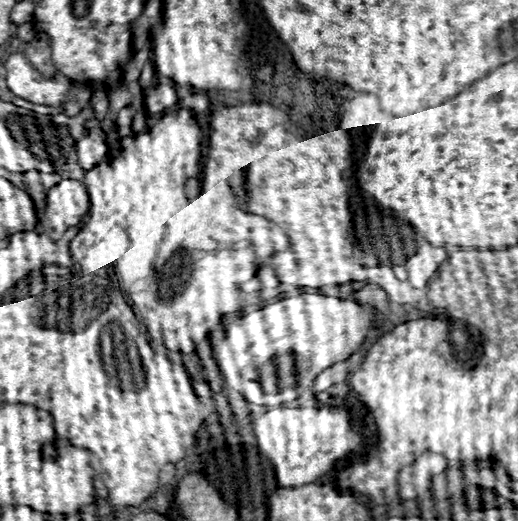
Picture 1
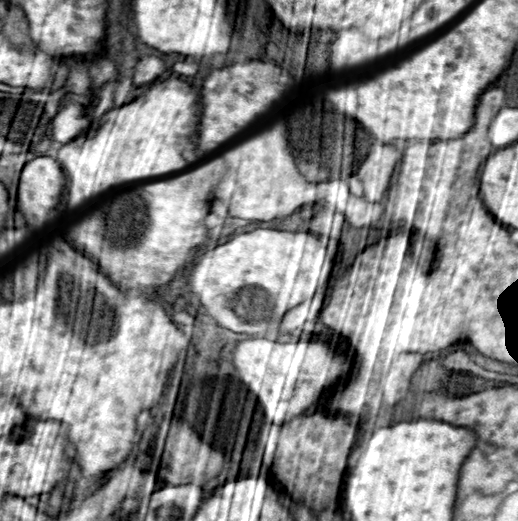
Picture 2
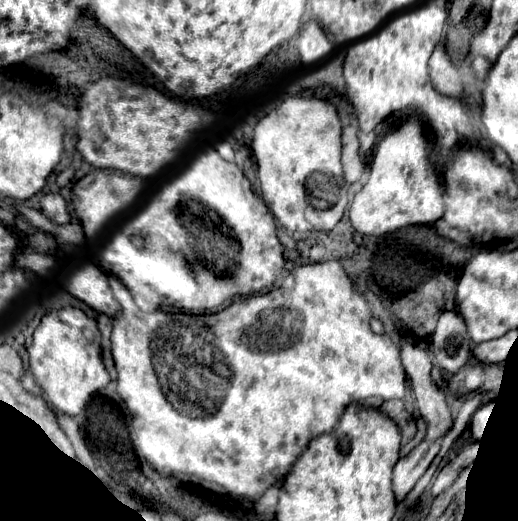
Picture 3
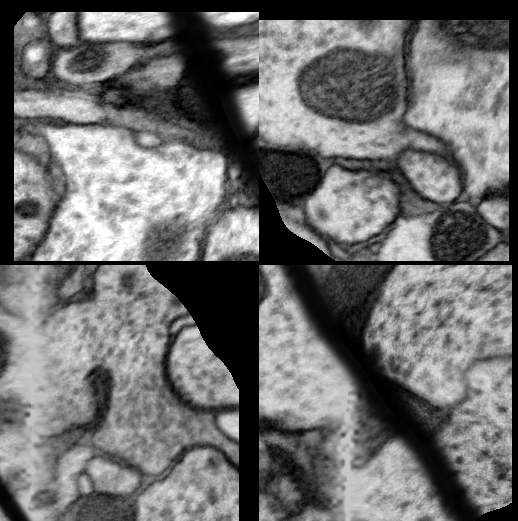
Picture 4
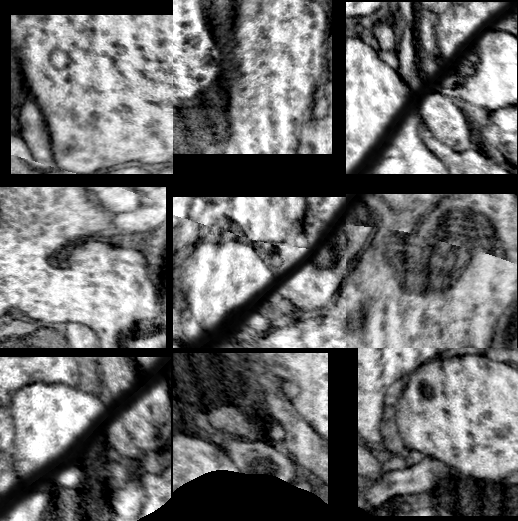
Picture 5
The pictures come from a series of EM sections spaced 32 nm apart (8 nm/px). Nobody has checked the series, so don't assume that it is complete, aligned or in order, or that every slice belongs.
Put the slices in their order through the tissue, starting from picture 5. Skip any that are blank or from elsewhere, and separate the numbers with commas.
5, 4, 3, 2, 1

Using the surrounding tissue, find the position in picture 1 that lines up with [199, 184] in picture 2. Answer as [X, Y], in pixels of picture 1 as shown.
[252, 248]

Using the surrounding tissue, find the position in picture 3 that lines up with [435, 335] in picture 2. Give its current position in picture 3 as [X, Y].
[432, 21]

